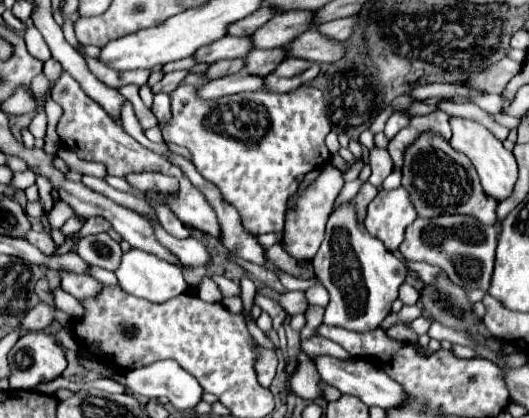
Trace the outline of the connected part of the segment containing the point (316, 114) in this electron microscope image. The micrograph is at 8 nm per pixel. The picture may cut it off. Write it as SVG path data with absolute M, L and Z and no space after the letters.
M179 85L173 91L171 119L161 125L163 139L167 143L187 147L193 153L193 165L197 171L221 189L225 201L237 207L245 229L255 235L283 229L287 199L297 191L297 177L313 169L321 169L331 157L325 147L325 135L329 131L331 125L325 115L323 93L315 87L299 87L285 95L237 93L205 101L197 97L197 89L193 85Z

